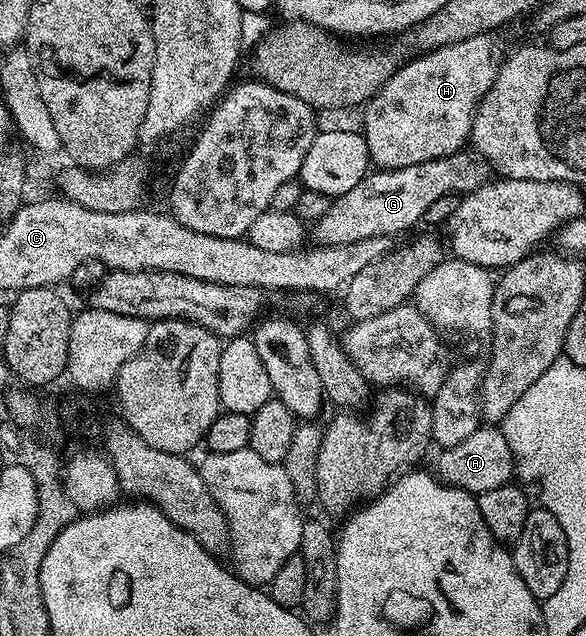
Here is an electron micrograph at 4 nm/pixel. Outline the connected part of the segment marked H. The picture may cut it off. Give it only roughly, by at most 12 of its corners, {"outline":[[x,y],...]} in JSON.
{"outline":[[479,33],[405,60],[362,109],[377,170],[469,144],[502,64]]}

